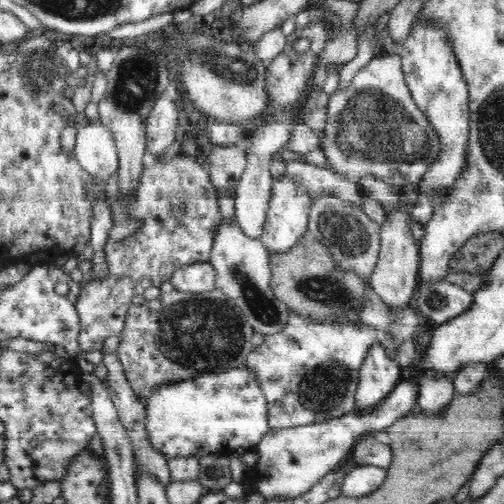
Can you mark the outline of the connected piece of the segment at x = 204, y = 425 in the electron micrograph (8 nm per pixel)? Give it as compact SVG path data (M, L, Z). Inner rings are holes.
M245 364L227 370L226 372L204 374L197 376L196 378L177 381L174 384L162 384L161 386L158 386L158 388L154 388L152 392L148 394L148 400L145 401L144 410L146 419L148 419L148 422L145 424L145 434L148 435L148 442L152 443L152 447L156 447L156 451L160 451L160 454L170 459L192 456L192 454L198 454L198 456L194 457L202 458L204 454L210 454L210 452L212 452L212 454L214 454L214 452L222 454L224 448L236 448L236 450L238 450L240 446L242 446L242 451L246 451L246 446L258 444L258 442L263 439L263 436L271 431L267 417L267 400L264 396L263 389L260 388L258 376L251 370L248 370Z

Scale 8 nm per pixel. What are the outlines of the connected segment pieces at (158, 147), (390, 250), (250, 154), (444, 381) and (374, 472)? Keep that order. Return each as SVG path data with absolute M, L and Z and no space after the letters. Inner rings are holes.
M172 92L164 93L156 100L156 106L152 108L147 119L146 136L147 152L154 156L160 156L166 152L166 148L176 140L176 130L181 121L177 104L174 102Z
M392 209L387 212L387 219L380 229L380 254L378 262L368 277L369 284L376 291L376 296L380 297L386 307L403 307L411 302L415 293L415 288L420 282L420 249L419 242L414 239L410 232L410 215L404 209Z
M280 112L280 116L276 116L271 123L265 124L258 128L258 131L252 131L249 138L250 144L247 150L247 168L244 170L243 176L240 178L238 186L235 187L235 217L238 225L242 227L244 235L248 238L260 238L264 221L268 210L268 201L271 199L272 184L274 179L270 174L270 164L272 156L275 152L282 150L288 146L290 134L292 134L292 119L289 118L288 112Z
M442 372L419 374L419 398L417 412L433 414L444 412L455 394L452 376Z
M356 465L348 471L339 496L363 497L374 492L385 481L387 469L374 465Z

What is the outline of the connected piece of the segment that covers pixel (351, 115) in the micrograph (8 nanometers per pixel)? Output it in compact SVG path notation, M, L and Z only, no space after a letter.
M386 52L384 56L375 56L354 74L348 87L339 86L337 89L328 98L325 127L321 132L320 148L326 156L326 169L354 183L360 183L361 179L372 176L394 187L418 184L431 170L432 164L436 164L435 160L442 154L443 145L428 117L424 116L424 112L418 109L412 99L404 81L401 56Z

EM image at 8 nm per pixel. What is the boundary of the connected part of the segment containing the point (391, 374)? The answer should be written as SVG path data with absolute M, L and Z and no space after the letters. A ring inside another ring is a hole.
M380 340L370 346L365 356L359 368L355 398L356 412L360 415L374 411L394 391L398 382L402 382L402 367L386 353Z

